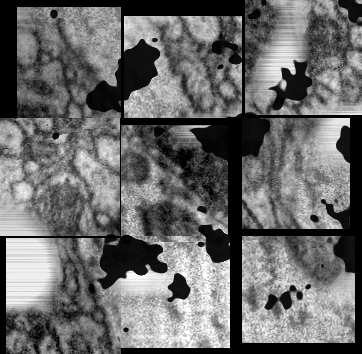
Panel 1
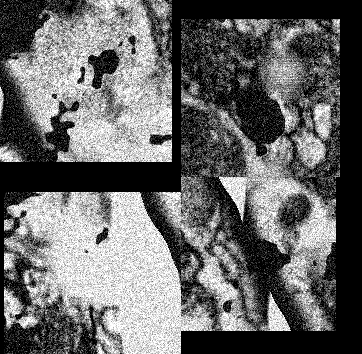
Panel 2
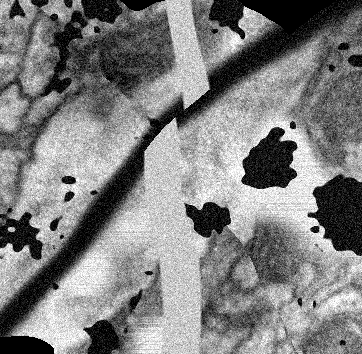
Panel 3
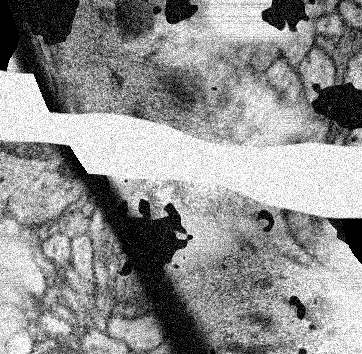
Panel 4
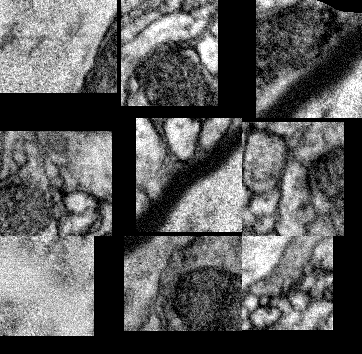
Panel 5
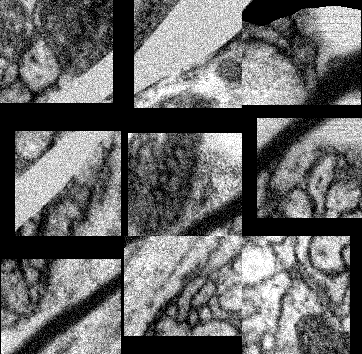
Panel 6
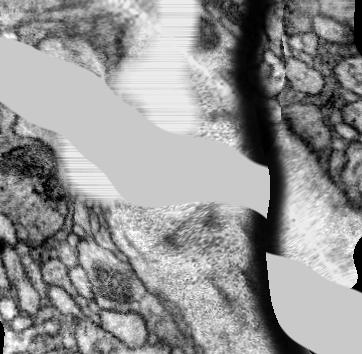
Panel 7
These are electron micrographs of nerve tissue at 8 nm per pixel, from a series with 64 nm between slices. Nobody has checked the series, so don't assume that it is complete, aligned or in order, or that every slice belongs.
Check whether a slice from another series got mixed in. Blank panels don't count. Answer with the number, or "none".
none

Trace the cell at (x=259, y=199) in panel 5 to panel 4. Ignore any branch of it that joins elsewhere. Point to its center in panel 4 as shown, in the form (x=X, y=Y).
(x=332, y=25)

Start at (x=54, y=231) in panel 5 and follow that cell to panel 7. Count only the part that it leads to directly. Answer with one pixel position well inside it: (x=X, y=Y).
(x=79, y=278)

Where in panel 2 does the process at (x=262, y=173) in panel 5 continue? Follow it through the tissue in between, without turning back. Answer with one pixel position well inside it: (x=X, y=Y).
(x=311, y=58)

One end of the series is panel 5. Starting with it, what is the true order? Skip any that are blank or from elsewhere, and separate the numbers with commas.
5, 3, 4, 7, 1, 6, 2

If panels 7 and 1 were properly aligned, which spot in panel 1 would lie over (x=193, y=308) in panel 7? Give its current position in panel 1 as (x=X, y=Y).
(x=83, y=30)

